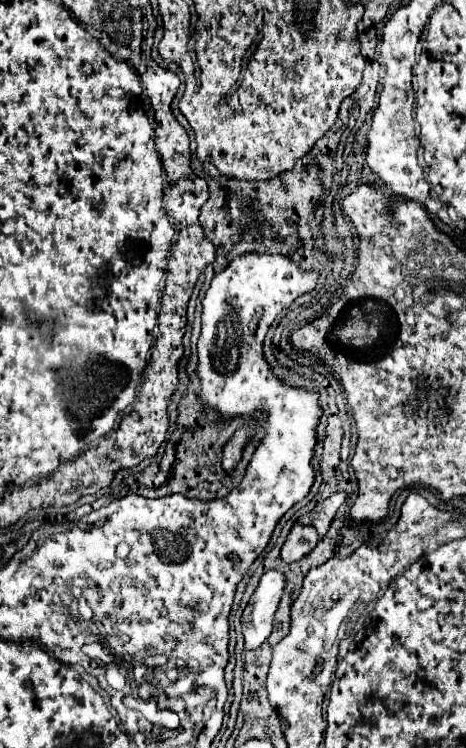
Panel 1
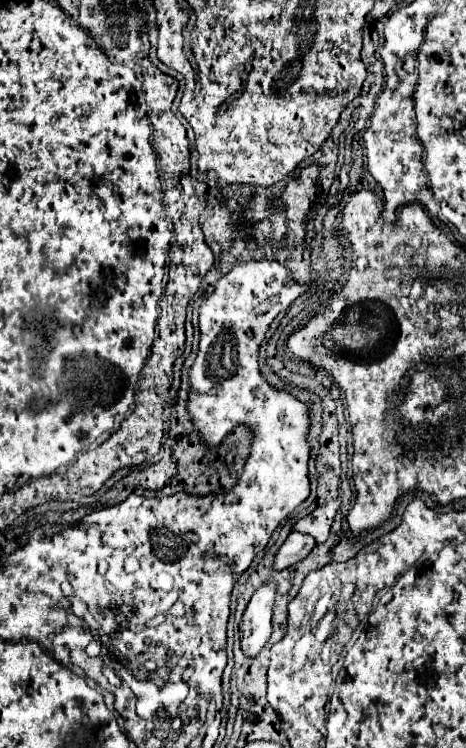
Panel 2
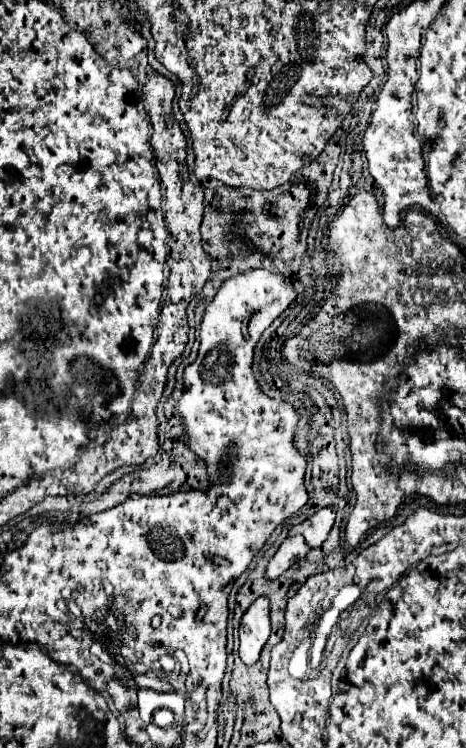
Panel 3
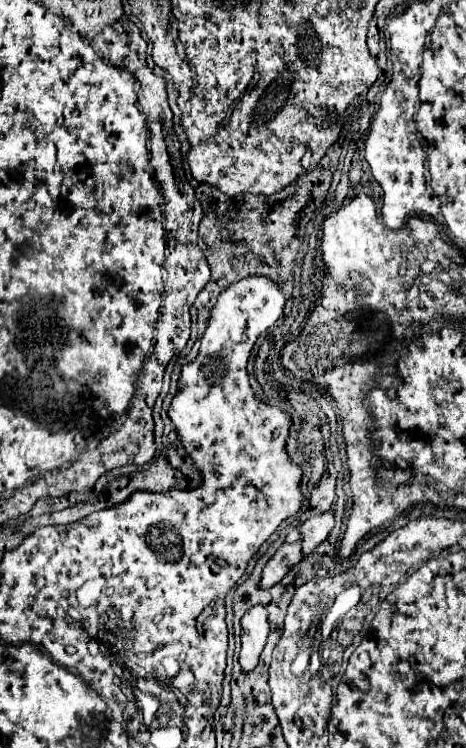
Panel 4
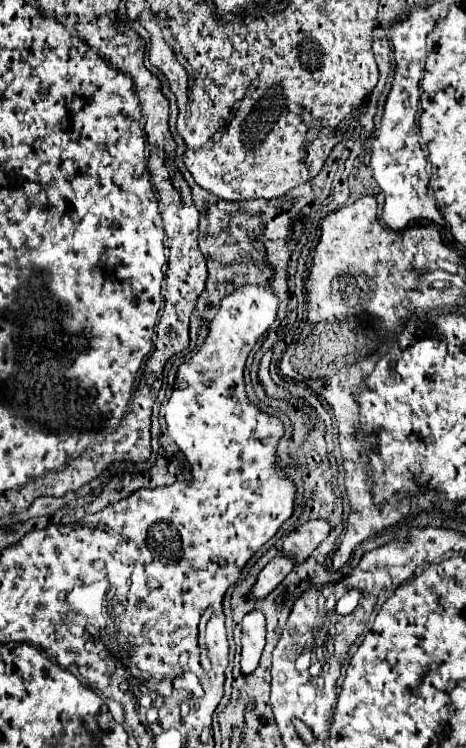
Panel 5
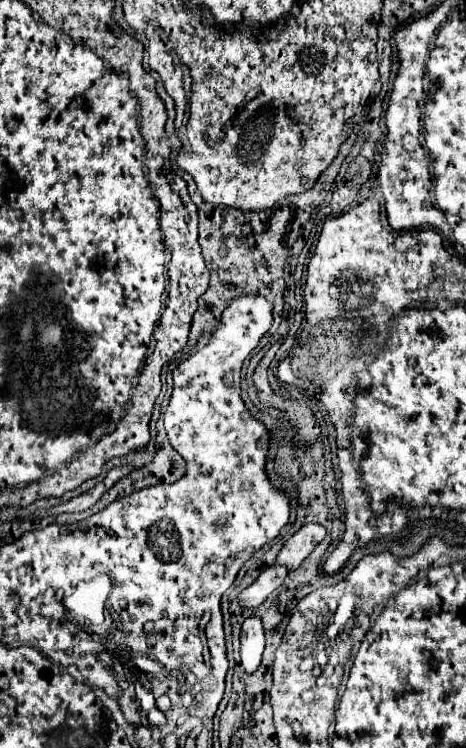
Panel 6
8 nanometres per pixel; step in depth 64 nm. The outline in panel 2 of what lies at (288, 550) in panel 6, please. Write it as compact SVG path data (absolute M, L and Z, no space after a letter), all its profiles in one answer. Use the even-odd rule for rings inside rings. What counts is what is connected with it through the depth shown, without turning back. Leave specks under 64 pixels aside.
M334 498L334 500L328 500L328 502L320 504L314 512L310 512L304 518L300 518L294 524L294 530L314 536L318 544L324 542L328 538L328 532L330 532L330 526L332 526L332 518L334 518L336 510L340 508L340 502L342 502L340 498Z

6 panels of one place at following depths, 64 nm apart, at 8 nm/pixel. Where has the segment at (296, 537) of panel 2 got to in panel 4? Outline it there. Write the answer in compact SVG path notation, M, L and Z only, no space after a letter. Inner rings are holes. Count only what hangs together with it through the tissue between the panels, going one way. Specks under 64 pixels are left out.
M300 540L294 544L282 544L278 552L268 560L264 572L262 572L262 588L270 588L276 582L282 580L288 570L302 560L302 544Z

